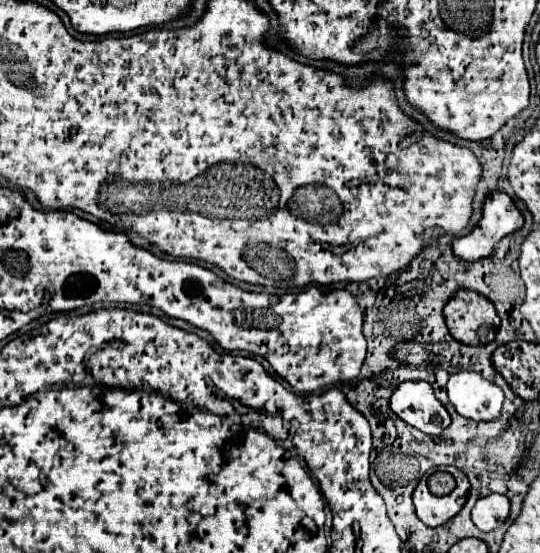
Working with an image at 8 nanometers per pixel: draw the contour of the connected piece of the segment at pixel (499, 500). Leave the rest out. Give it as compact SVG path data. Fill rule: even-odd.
M488 495L476 501L472 509L472 521L480 531L494 531L510 515L510 501L504 495Z

